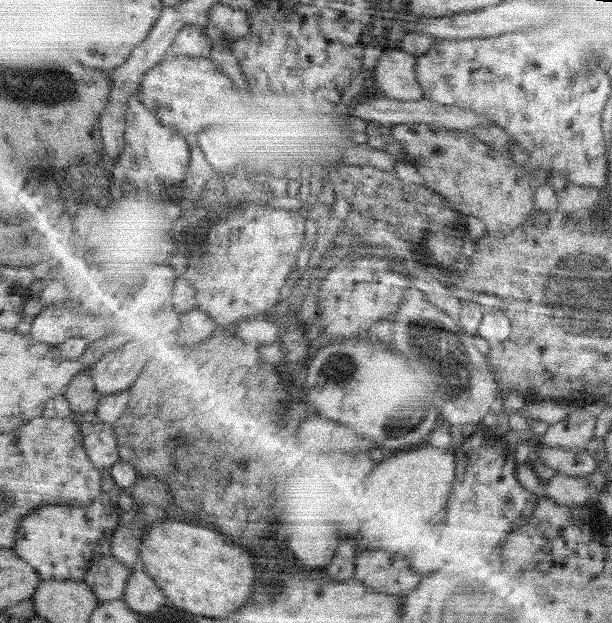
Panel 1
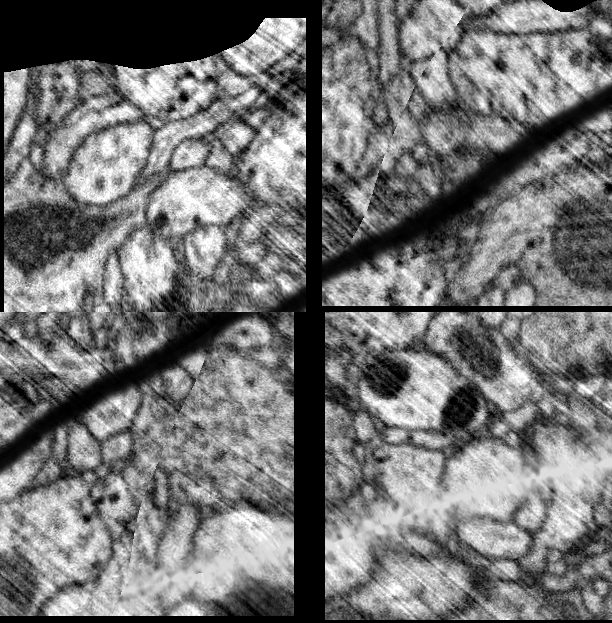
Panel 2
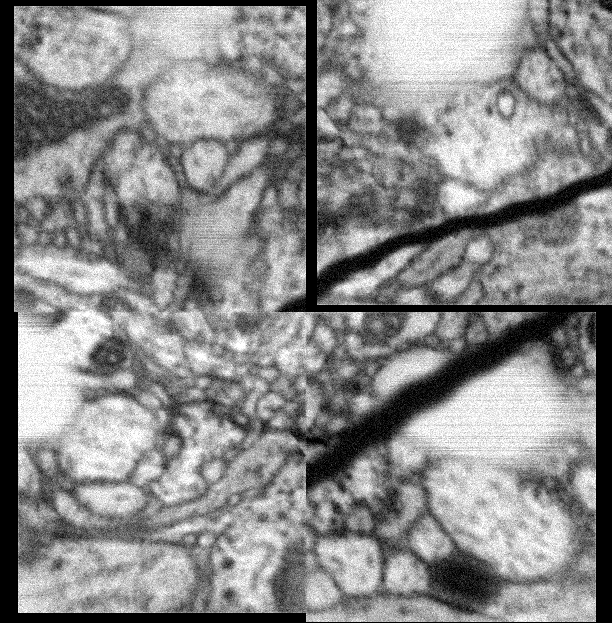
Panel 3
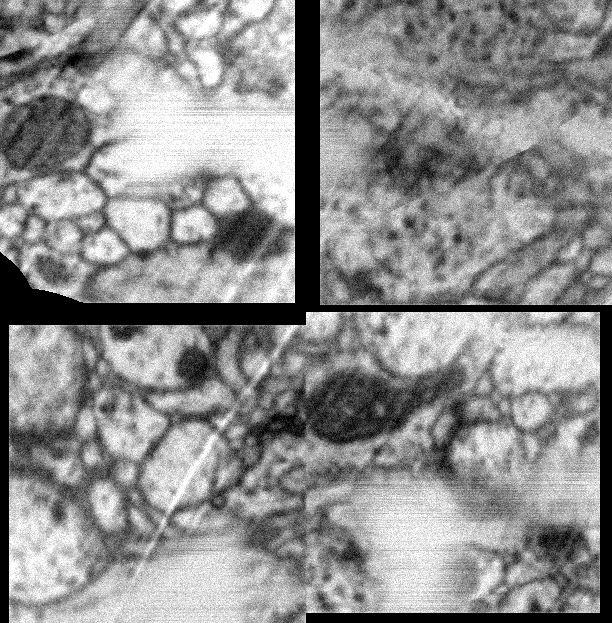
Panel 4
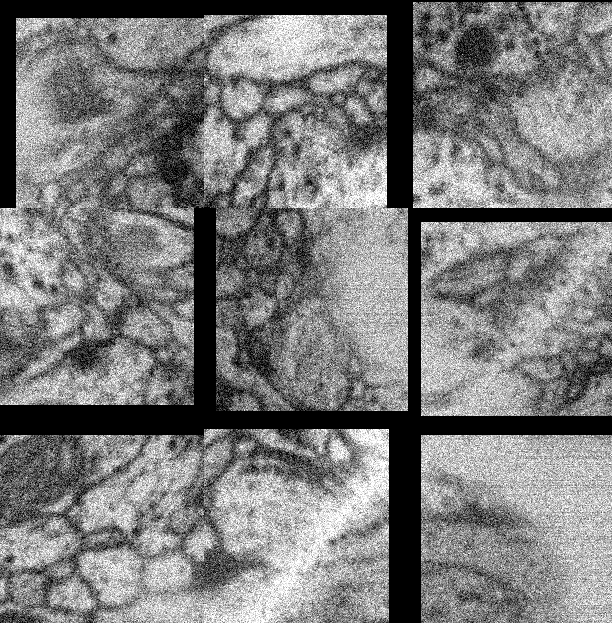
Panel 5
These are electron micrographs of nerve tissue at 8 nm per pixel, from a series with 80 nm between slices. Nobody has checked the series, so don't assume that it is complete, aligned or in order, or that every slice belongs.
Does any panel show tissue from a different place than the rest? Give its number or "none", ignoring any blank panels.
none

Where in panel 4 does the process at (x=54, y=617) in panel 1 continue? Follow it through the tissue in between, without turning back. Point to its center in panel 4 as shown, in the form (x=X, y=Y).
(x=142, y=222)

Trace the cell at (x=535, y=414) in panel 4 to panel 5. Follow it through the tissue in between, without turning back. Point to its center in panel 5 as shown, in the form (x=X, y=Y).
(x=242, y=99)

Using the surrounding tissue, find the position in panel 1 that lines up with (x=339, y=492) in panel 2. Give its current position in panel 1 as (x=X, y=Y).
(x=271, y=512)

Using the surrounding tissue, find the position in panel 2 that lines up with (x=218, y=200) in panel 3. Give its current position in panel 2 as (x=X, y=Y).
(x=219, y=275)

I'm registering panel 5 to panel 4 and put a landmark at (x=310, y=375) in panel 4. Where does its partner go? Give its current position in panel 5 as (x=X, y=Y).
(x=40, y=57)

